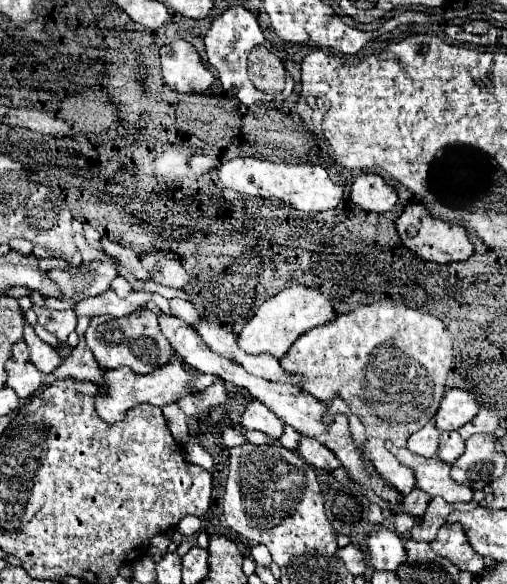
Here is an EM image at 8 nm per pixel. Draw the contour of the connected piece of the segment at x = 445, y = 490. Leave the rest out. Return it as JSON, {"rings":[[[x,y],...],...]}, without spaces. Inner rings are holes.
{"rings":[[[386,443],[386,449],[406,467],[410,467],[414,471],[414,481],[416,487],[424,493],[428,493],[430,497],[442,497],[448,503],[468,503],[472,499],[472,491],[470,487],[458,485],[452,477],[450,477],[450,465],[442,463],[440,459],[432,457],[420,457],[414,455],[412,451],[408,451],[406,447],[398,449],[392,443]]]}

